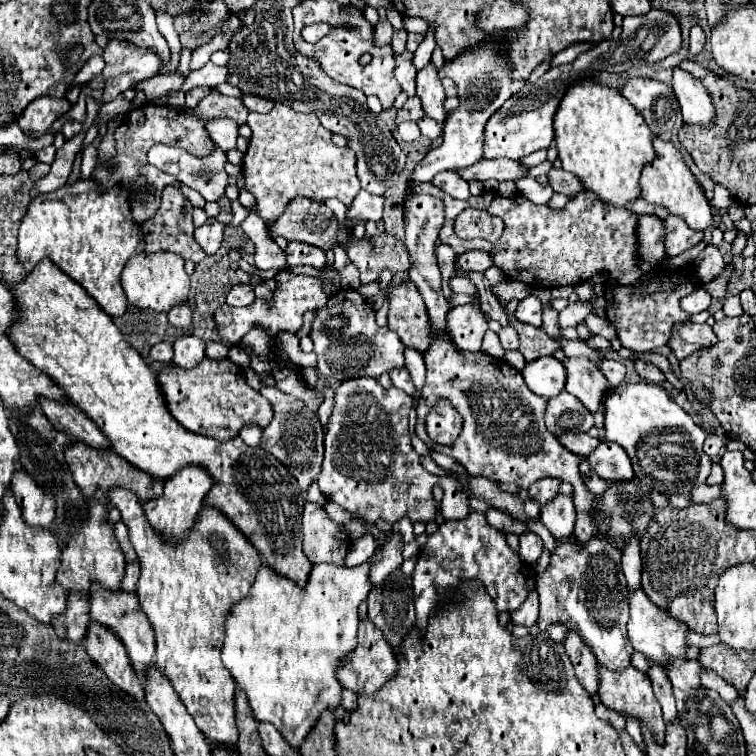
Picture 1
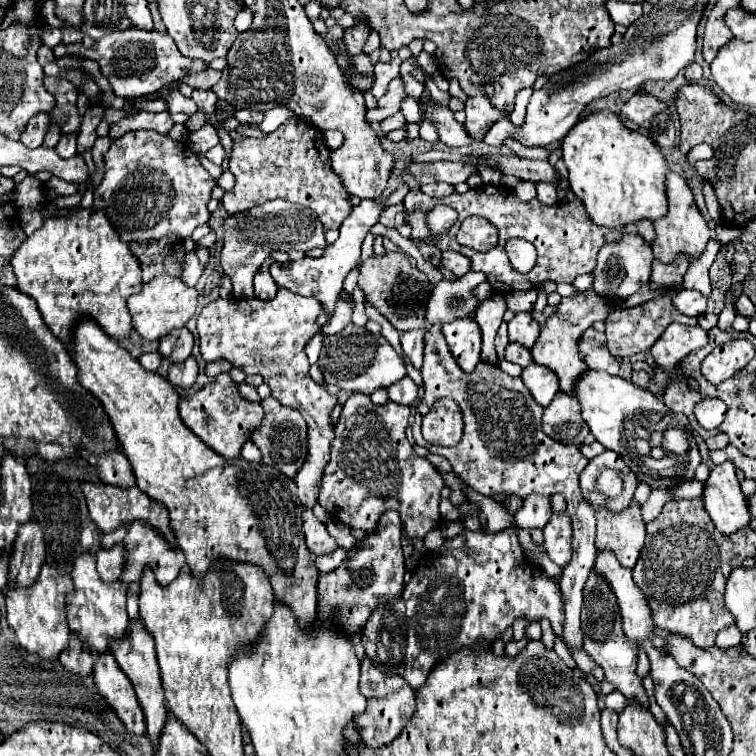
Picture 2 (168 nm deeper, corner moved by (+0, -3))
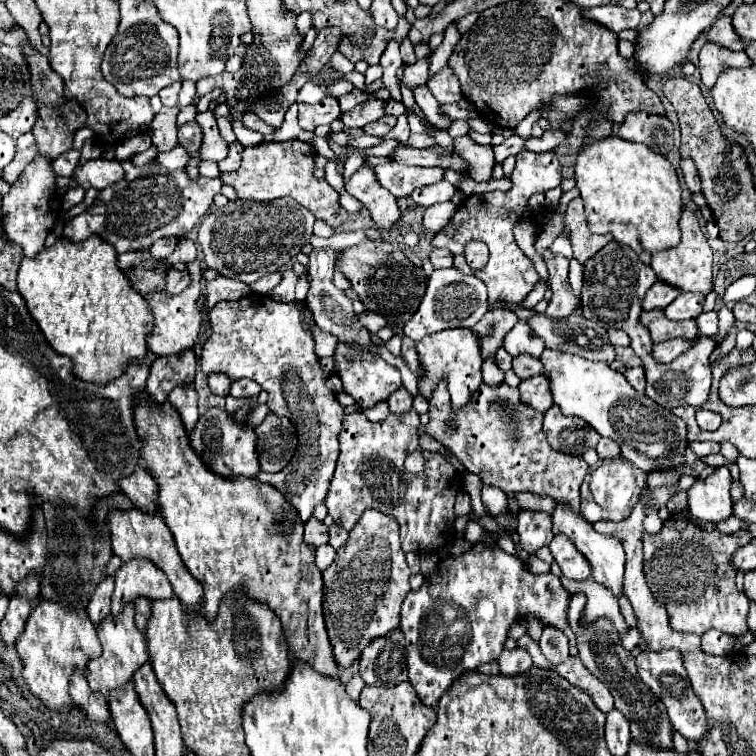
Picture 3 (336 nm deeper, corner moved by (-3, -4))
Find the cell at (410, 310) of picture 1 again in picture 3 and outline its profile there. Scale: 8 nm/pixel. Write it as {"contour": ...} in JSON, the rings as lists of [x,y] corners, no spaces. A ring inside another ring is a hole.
{"contour":[[[369,241],[341,251],[339,269],[349,279],[351,289],[357,293],[367,311],[383,315],[389,323],[403,325],[417,311],[421,297],[425,295],[427,275],[421,267],[415,267],[399,247],[387,241]]]}

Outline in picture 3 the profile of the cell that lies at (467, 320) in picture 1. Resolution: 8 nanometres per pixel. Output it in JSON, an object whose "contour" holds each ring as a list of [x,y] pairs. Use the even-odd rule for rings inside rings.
{"contour":[[[445,329],[439,333],[431,333],[417,343],[417,353],[423,369],[423,377],[417,383],[418,391],[427,401],[443,377],[447,379],[451,403],[457,407],[465,407],[471,401],[471,395],[483,383],[481,372],[483,361],[481,353],[477,353],[477,337],[473,337],[471,329]]]}

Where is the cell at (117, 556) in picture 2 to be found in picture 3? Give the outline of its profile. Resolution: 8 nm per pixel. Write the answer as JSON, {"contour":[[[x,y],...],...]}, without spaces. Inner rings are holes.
{"contour":[[[105,577],[101,581],[101,585],[95,589],[95,595],[91,597],[91,601],[87,605],[89,619],[93,621],[95,627],[99,625],[99,621],[109,617],[109,597],[111,597],[111,593],[113,593],[113,577]]]}

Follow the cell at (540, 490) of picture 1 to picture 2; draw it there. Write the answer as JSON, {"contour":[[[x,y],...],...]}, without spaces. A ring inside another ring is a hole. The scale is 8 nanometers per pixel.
{"contour":[[[530,494],[522,508],[514,514],[514,520],[520,528],[532,530],[532,528],[544,528],[546,522],[552,516],[552,502],[550,498],[538,496],[538,494]]]}

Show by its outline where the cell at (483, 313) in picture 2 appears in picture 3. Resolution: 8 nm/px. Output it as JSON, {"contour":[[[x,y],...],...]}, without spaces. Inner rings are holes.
{"contour":[[[493,359],[483,363],[483,381],[489,387],[499,387],[503,383],[503,371],[495,365]]]}

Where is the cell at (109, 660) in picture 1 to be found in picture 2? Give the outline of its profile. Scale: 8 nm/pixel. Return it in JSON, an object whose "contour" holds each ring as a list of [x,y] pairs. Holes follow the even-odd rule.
{"contour":[[[102,652],[94,664],[94,682],[100,694],[110,702],[110,706],[118,712],[128,732],[142,734],[144,728],[144,712],[136,700],[134,686],[128,676],[122,672],[118,662],[110,652]]]}

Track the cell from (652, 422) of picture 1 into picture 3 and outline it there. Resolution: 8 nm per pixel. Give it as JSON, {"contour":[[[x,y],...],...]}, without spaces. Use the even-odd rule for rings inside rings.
{"contour":[[[545,349],[539,361],[543,363],[543,375],[549,379],[553,401],[561,407],[565,415],[577,415],[585,419],[593,429],[597,429],[599,435],[617,441],[623,457],[643,471],[653,471],[655,467],[677,467],[665,461],[655,461],[631,445],[637,431],[655,431],[661,425],[659,415],[665,415],[665,409],[643,393],[639,395],[633,387],[629,387],[623,373],[609,369],[607,363],[589,361],[579,355],[553,349]]]}

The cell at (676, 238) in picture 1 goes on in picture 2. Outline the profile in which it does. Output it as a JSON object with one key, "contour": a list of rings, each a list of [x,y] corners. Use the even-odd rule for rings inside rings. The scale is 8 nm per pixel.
{"contour":[[[680,254],[670,264],[664,264],[660,260],[652,262],[652,276],[650,284],[652,288],[668,288],[668,286],[680,286],[682,276],[688,270],[688,256]]]}

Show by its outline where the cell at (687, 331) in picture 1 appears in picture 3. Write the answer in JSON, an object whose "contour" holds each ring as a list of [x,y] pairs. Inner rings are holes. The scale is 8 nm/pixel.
{"contour":[[[669,339],[669,341],[663,341],[663,343],[653,345],[651,357],[653,357],[657,363],[671,363],[671,361],[677,359],[679,355],[683,355],[689,347],[693,347],[693,343],[689,343],[689,341],[685,341],[685,339]]]}

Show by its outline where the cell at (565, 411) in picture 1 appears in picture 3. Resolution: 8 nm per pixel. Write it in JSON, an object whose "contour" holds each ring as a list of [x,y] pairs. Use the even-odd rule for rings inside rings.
{"contour":[[[553,405],[543,417],[543,433],[547,435],[551,449],[573,455],[583,455],[587,449],[595,449],[601,437],[579,417],[563,415],[557,405]]]}

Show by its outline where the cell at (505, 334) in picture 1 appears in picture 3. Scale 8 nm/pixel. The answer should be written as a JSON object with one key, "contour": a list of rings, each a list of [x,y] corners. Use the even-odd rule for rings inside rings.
{"contour":[[[515,357],[513,359],[513,371],[517,373],[517,377],[521,381],[531,379],[531,377],[541,373],[541,361],[533,359],[533,357]]]}

